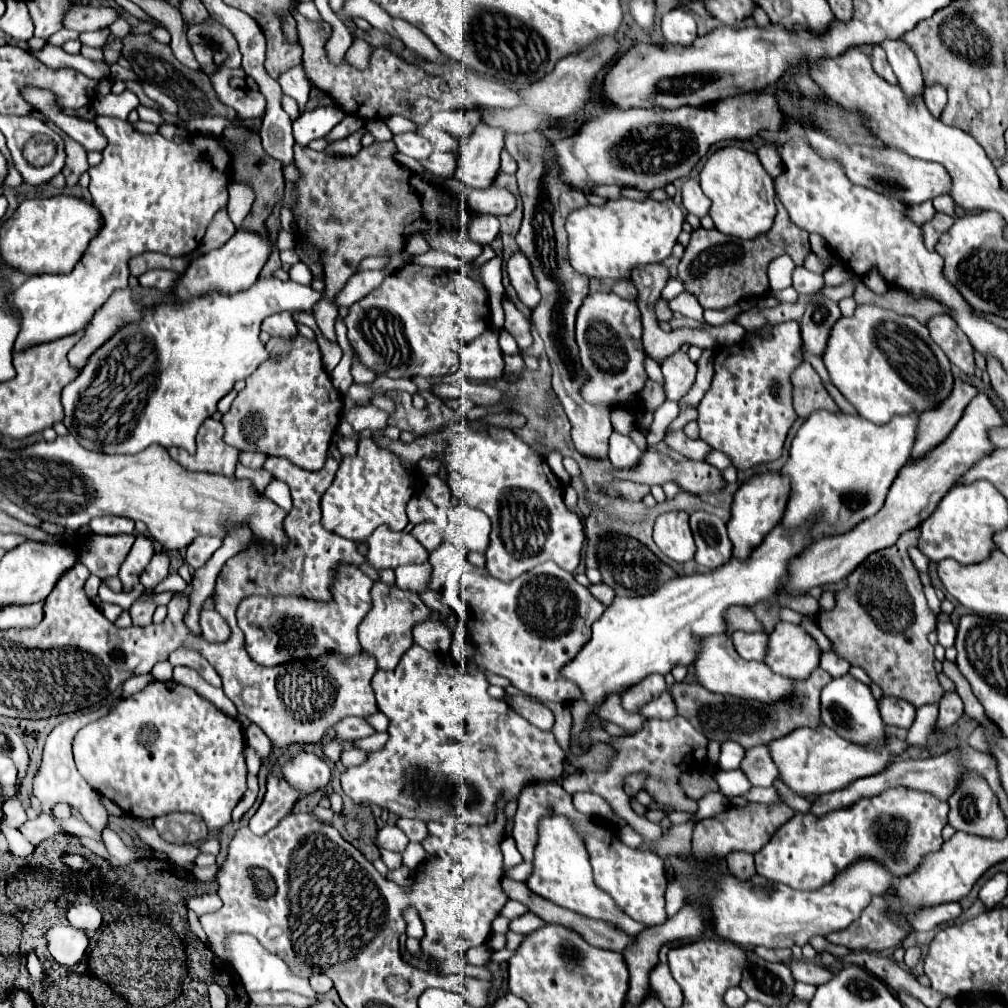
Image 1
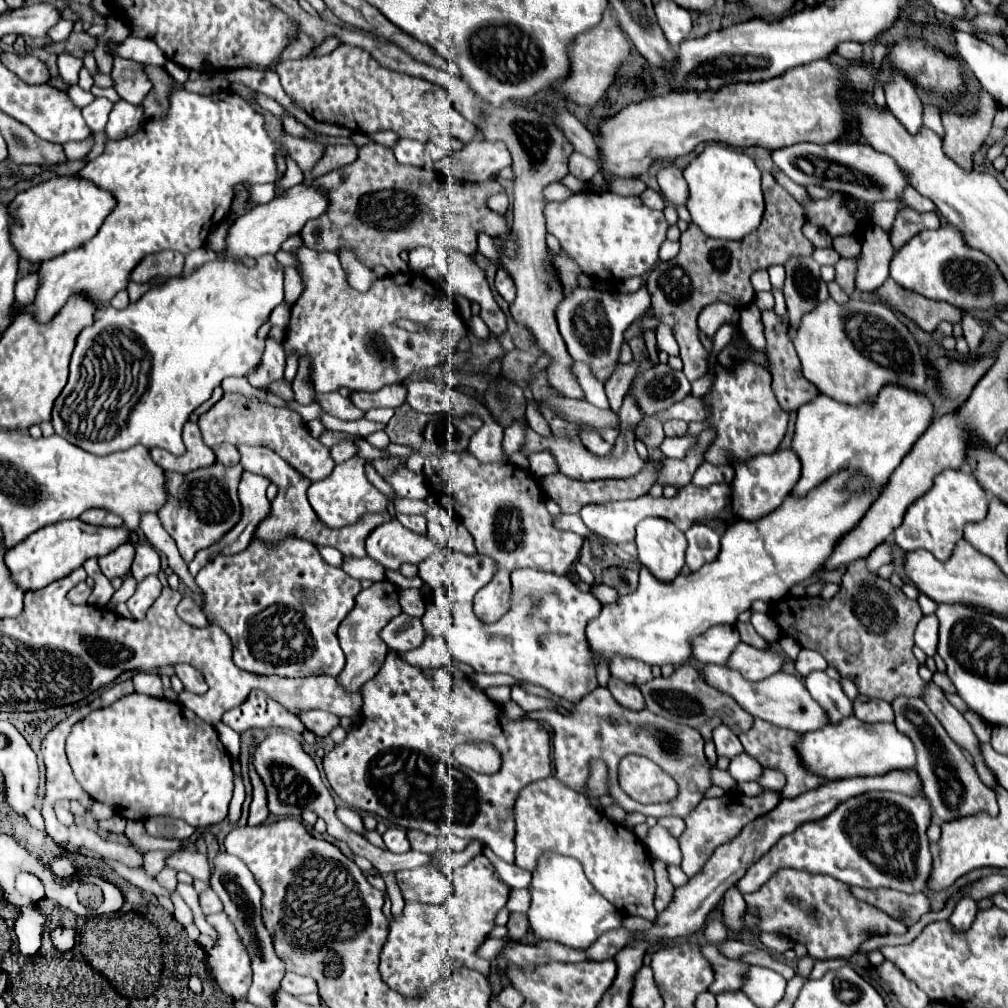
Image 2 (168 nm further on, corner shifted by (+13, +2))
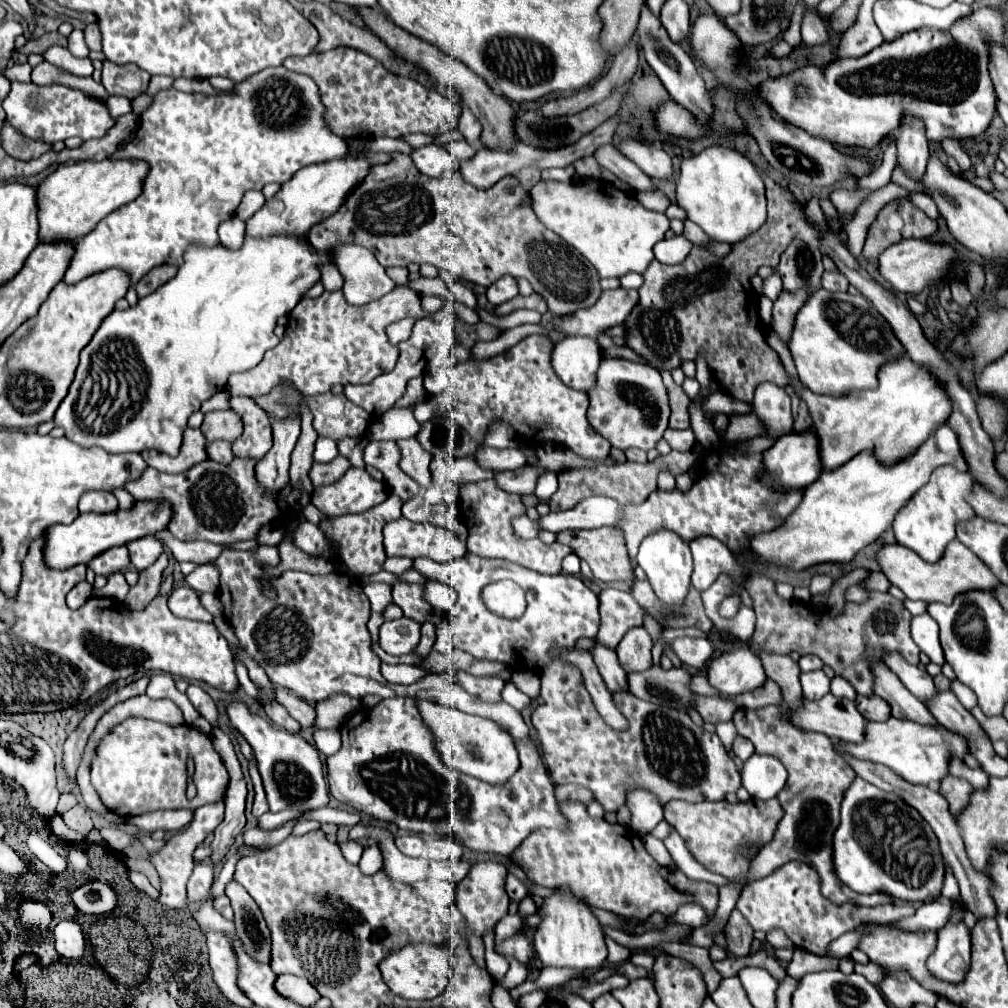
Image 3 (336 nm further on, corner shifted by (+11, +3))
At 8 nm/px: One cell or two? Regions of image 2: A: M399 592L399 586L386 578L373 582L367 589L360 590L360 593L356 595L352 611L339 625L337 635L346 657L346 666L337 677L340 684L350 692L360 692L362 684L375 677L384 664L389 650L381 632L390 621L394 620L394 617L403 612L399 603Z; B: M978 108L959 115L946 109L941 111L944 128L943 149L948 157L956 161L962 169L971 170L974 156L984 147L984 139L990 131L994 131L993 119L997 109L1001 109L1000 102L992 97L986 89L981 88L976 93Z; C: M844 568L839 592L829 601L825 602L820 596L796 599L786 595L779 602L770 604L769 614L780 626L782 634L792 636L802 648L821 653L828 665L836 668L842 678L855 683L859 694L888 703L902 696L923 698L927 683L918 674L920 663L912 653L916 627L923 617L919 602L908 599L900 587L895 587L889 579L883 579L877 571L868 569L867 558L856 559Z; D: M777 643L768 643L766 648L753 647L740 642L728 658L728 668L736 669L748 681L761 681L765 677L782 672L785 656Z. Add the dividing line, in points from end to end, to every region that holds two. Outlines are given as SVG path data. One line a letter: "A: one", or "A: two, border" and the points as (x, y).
A: one
B: one
C: one
D: one

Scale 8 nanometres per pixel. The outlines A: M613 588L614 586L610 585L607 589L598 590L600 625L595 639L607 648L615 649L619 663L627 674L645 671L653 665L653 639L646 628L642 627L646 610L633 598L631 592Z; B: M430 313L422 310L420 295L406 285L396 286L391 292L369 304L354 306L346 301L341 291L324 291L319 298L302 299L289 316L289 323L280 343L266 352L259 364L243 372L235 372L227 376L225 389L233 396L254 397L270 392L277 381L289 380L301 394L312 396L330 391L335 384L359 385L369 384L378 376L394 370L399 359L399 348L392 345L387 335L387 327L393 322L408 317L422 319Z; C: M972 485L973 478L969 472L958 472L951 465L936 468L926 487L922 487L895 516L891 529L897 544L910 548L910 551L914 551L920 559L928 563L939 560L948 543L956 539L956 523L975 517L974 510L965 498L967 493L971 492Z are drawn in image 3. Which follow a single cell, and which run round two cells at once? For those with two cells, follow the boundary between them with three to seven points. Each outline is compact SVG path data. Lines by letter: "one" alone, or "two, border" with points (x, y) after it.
A: two, border (641, 627), (632, 627), (621, 638), (615, 649)
B: one
C: one

